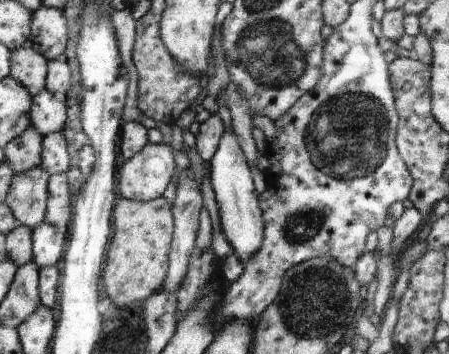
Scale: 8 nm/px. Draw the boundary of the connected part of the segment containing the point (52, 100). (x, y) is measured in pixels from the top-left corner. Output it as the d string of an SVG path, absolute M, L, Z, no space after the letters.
M45 89L39 95L32 97L31 126L41 133L41 136L62 132L65 124L65 102Z

